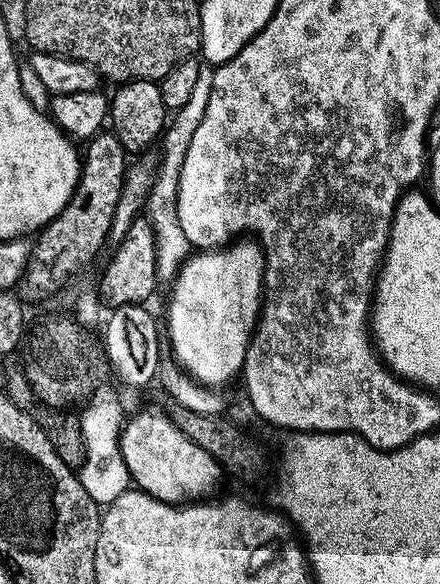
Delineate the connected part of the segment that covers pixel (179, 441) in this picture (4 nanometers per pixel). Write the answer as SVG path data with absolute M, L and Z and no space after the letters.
M146 408L125 421L120 447L131 481L141 491L166 503L181 505L209 497L209 492L224 475L222 465L212 458L212 454L200 450L200 446L186 437L175 426L173 419L158 408Z

